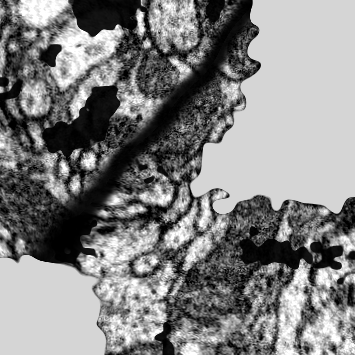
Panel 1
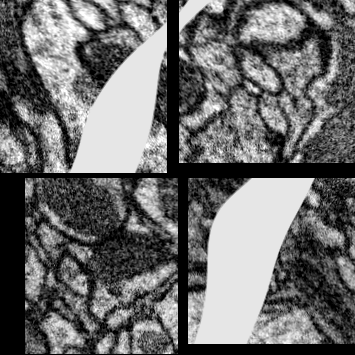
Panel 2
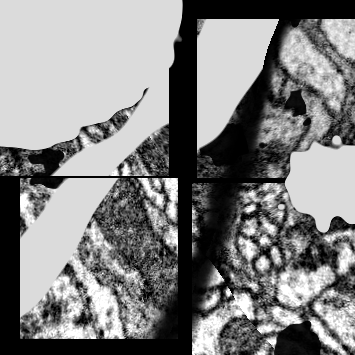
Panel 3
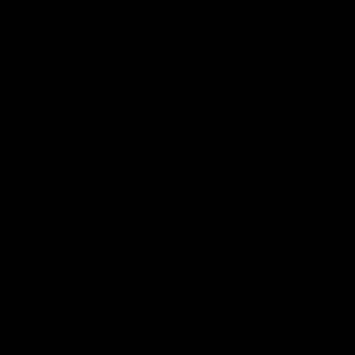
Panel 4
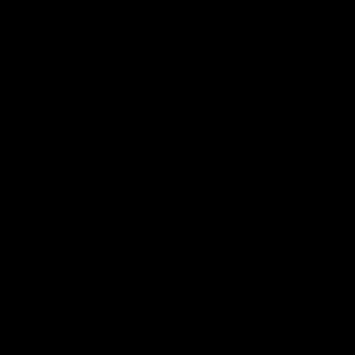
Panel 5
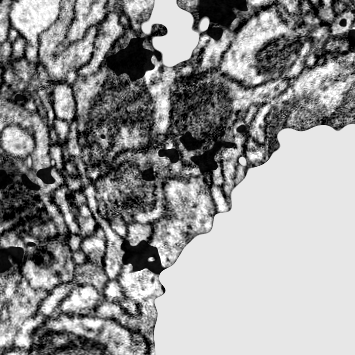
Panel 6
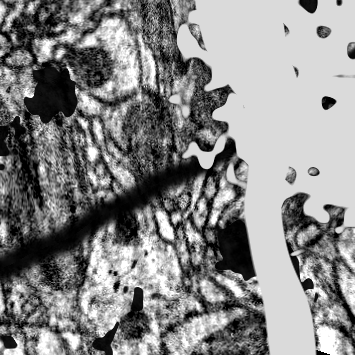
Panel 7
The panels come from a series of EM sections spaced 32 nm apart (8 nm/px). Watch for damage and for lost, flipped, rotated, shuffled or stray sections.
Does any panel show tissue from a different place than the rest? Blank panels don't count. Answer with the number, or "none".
2

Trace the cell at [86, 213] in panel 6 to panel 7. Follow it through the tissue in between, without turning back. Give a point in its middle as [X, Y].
[199, 214]

